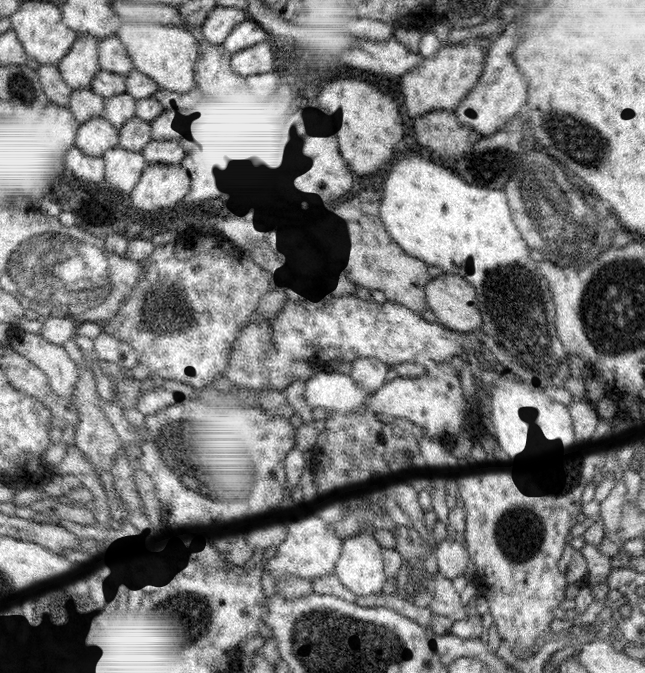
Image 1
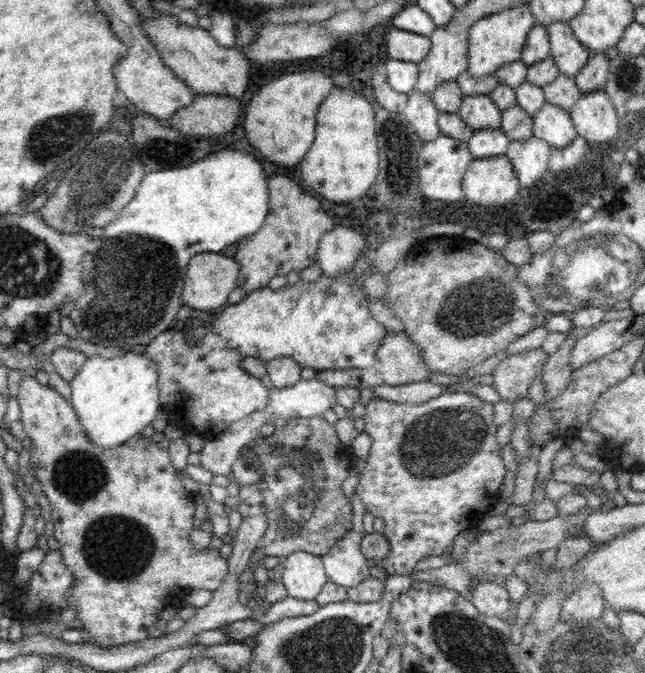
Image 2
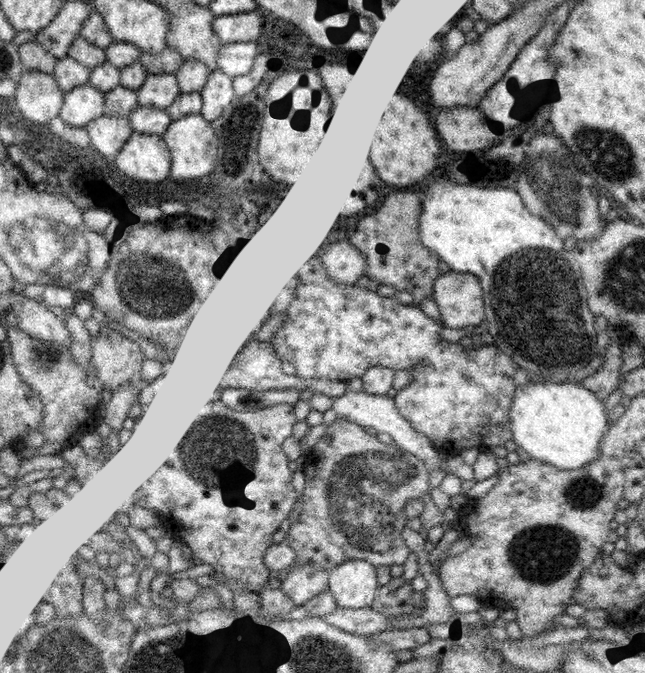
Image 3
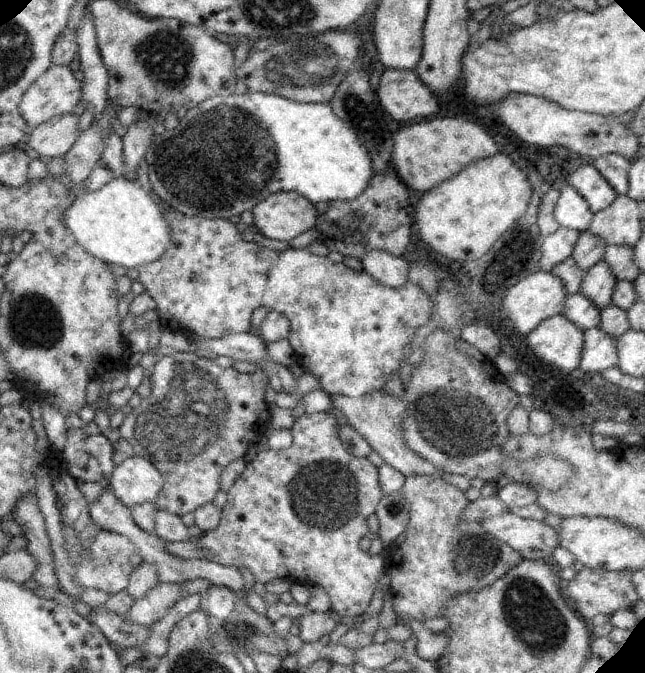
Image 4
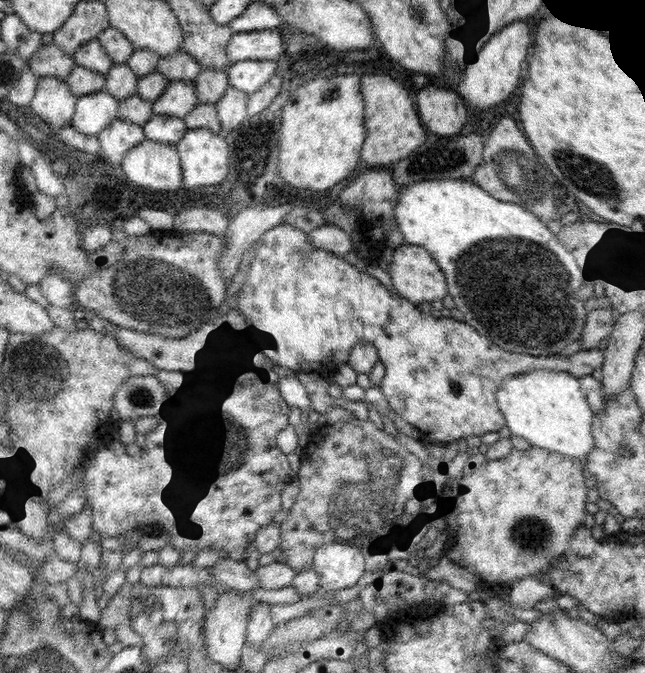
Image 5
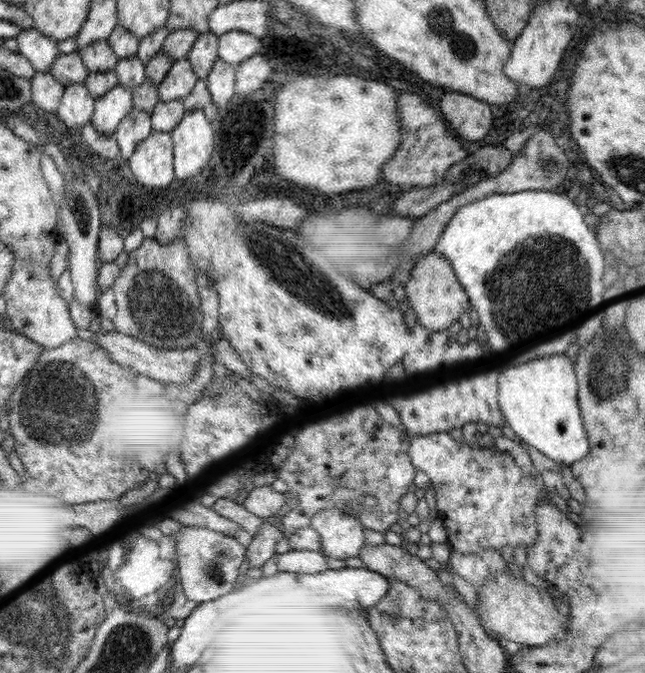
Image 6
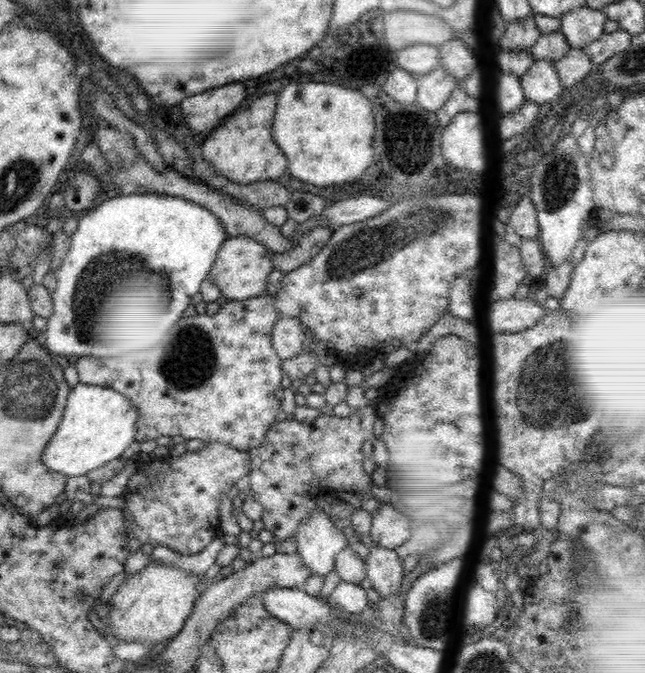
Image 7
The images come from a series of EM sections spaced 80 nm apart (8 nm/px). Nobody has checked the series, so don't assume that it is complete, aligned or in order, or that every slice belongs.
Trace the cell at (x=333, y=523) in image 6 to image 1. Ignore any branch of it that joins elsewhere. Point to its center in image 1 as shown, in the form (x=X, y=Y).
(x=361, y=568)

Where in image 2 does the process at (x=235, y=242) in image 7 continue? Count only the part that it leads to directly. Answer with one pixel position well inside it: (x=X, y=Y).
(x=210, y=278)

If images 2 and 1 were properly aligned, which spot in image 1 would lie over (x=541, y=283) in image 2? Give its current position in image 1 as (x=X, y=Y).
(x=108, y=284)

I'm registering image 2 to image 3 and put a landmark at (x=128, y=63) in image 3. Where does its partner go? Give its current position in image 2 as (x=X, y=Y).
(x=506, y=79)

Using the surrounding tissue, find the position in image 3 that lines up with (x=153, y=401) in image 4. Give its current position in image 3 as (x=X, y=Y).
(x=401, y=514)

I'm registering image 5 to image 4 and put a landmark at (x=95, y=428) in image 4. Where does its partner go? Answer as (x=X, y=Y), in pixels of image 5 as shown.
(x=407, y=566)

